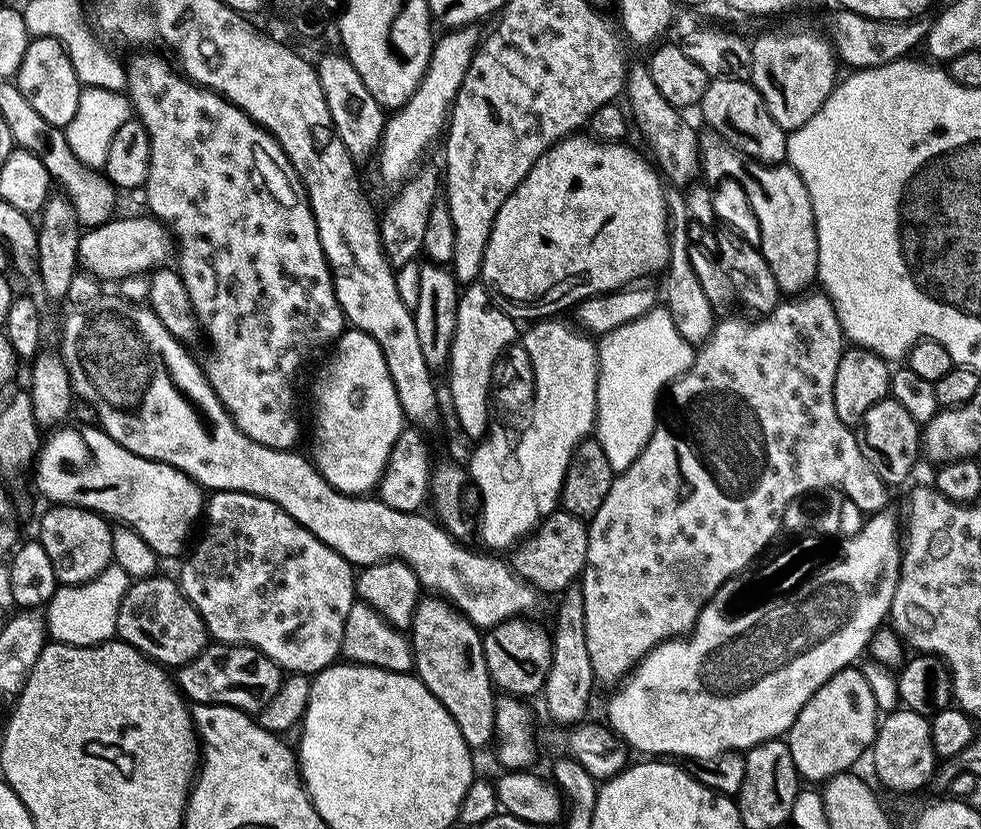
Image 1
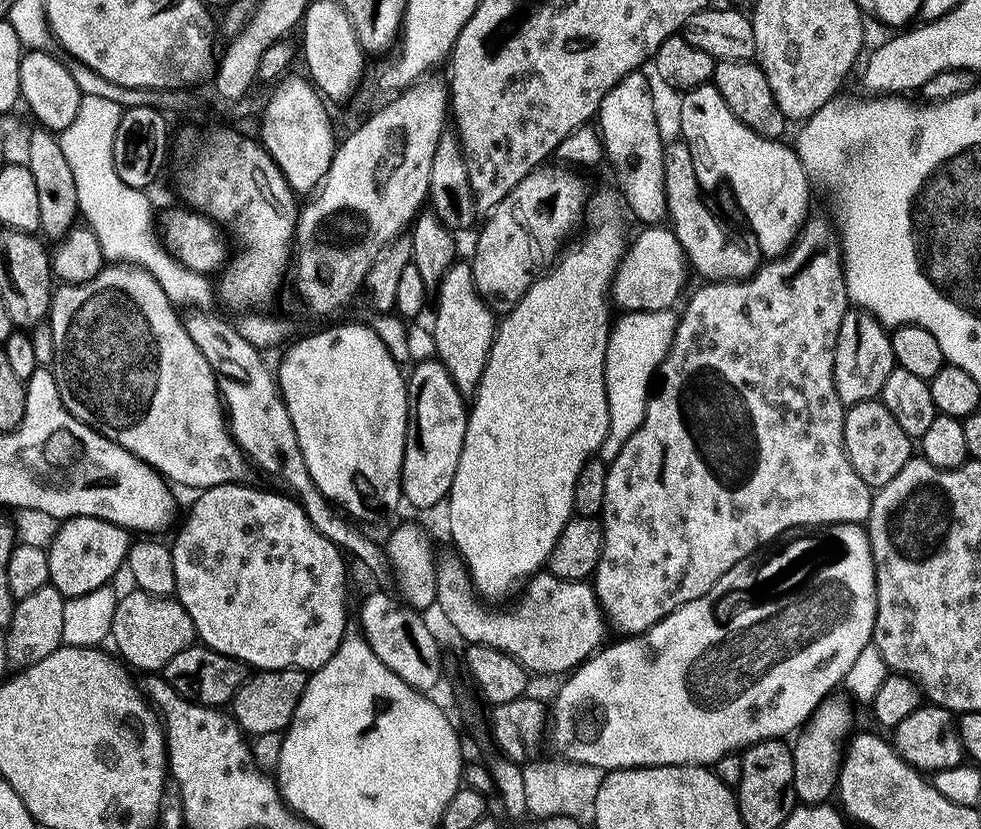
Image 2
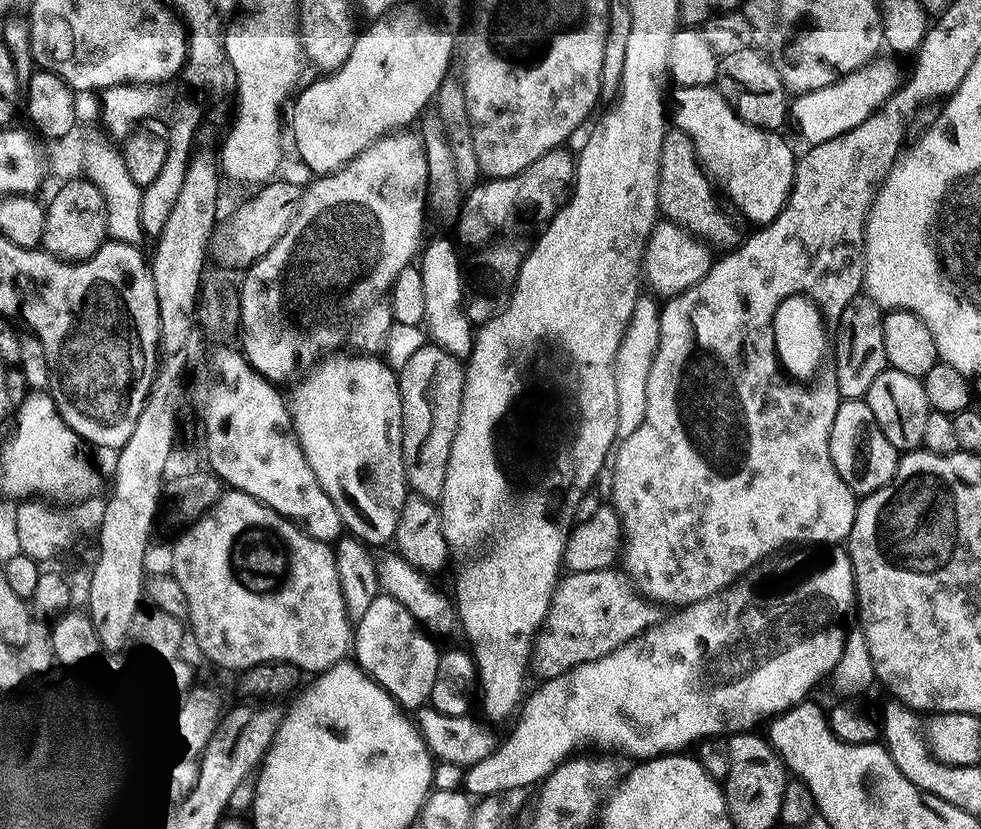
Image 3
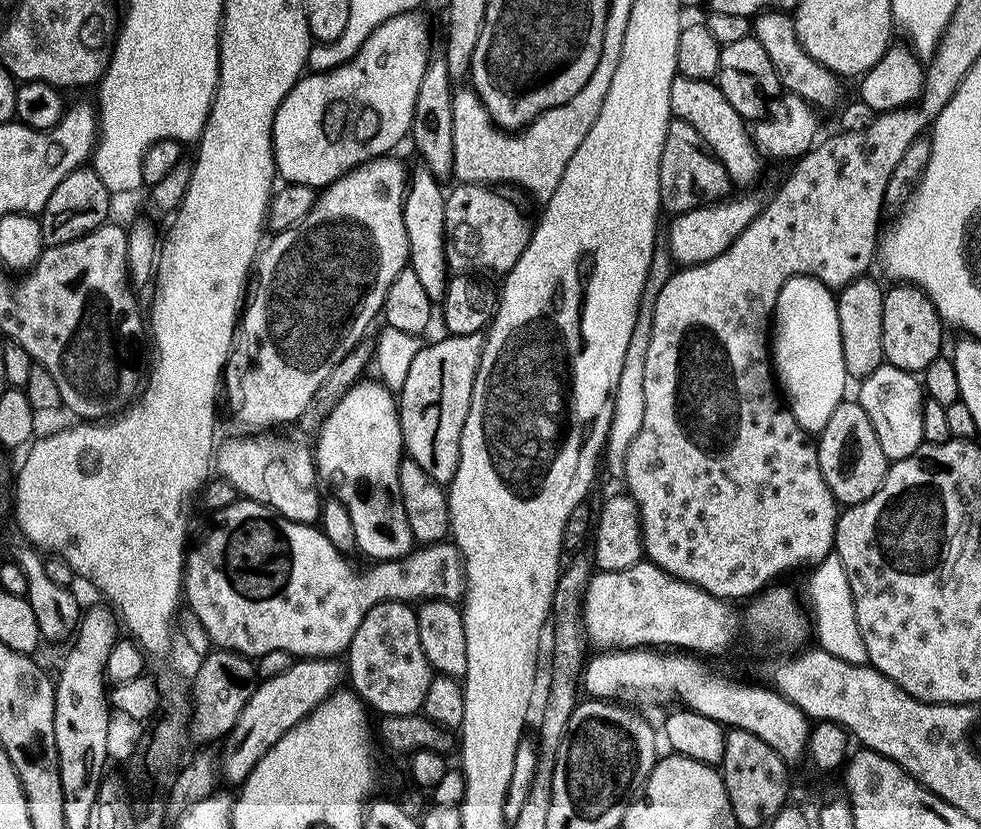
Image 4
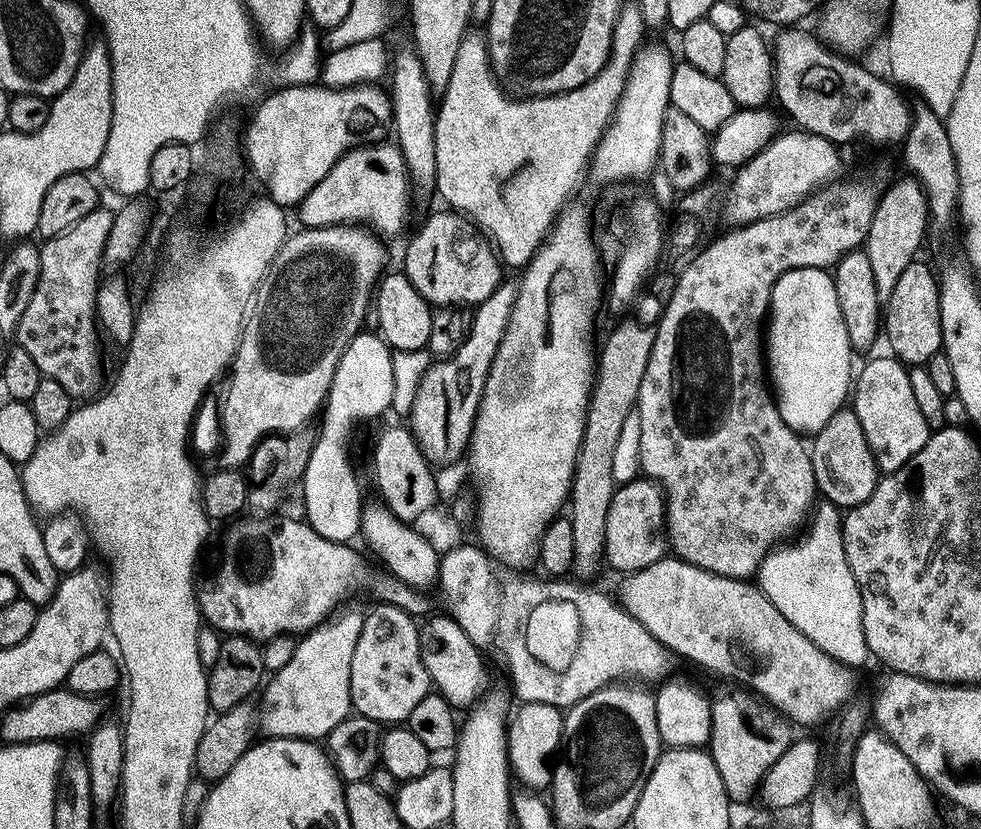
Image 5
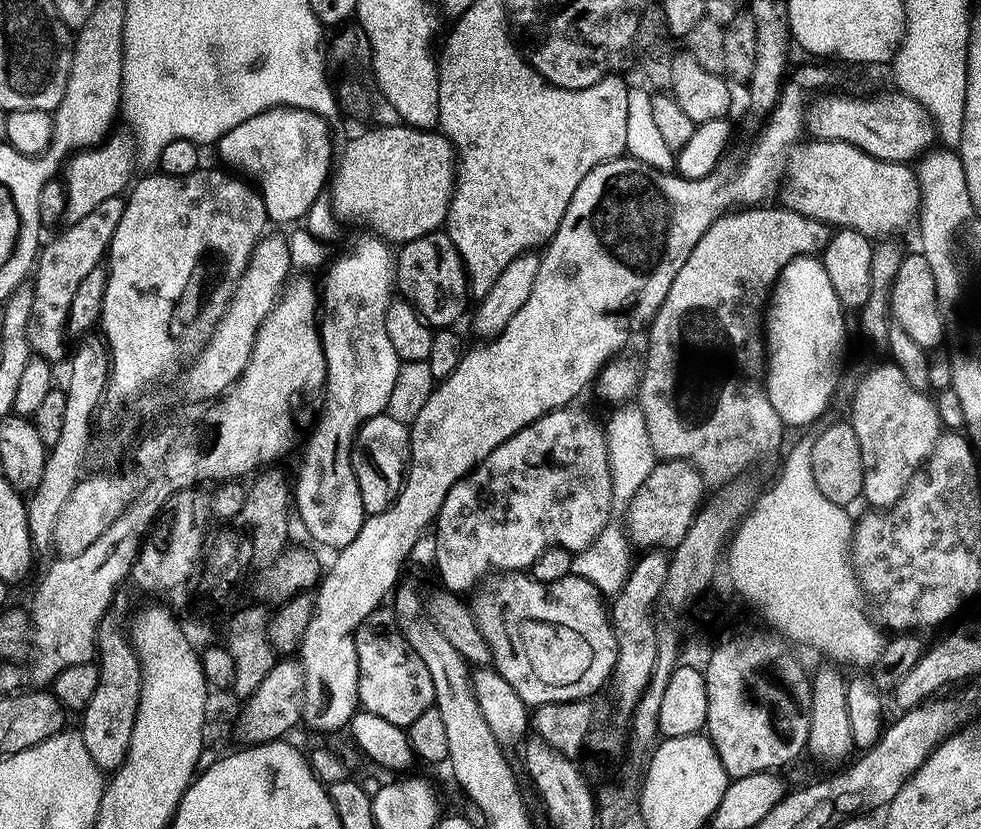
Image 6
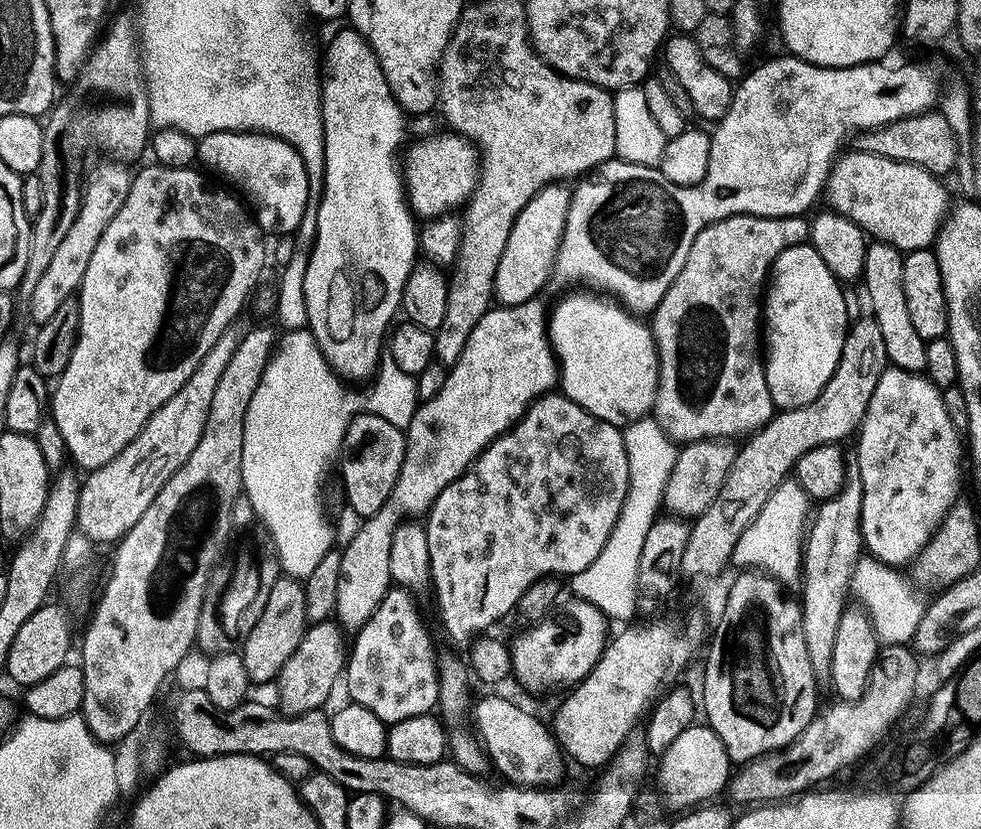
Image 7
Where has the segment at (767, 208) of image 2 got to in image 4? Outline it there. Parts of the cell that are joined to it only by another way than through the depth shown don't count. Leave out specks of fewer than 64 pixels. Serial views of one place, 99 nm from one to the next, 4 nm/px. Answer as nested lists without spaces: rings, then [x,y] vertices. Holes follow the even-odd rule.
[[[676,75],[670,86],[670,106],[673,117],[690,122],[706,142],[706,146],[726,166],[728,179],[733,185],[752,184],[760,176],[762,155],[756,147],[749,125],[740,117],[738,110],[726,102],[719,84],[710,80],[695,80]]]

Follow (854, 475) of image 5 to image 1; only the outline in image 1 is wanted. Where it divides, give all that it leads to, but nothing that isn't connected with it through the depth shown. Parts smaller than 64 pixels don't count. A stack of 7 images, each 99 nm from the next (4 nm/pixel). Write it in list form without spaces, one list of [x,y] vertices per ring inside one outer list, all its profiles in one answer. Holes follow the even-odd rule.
[[[894,399],[879,400],[866,410],[862,422],[858,425],[856,441],[866,462],[874,466],[874,474],[882,478],[882,482],[889,486],[900,484],[912,472],[916,459],[922,456],[922,428],[910,418],[909,412]]]

